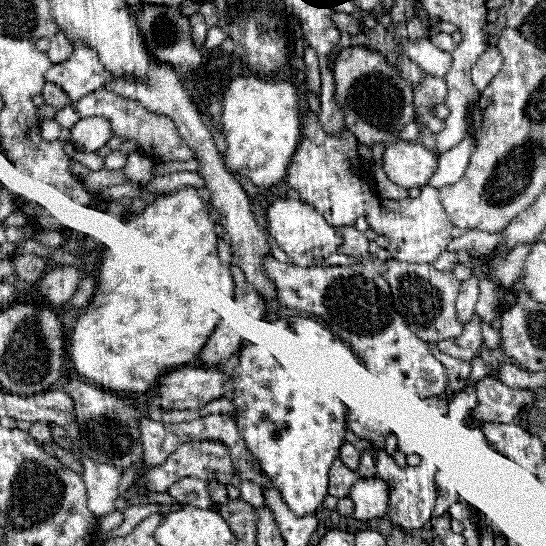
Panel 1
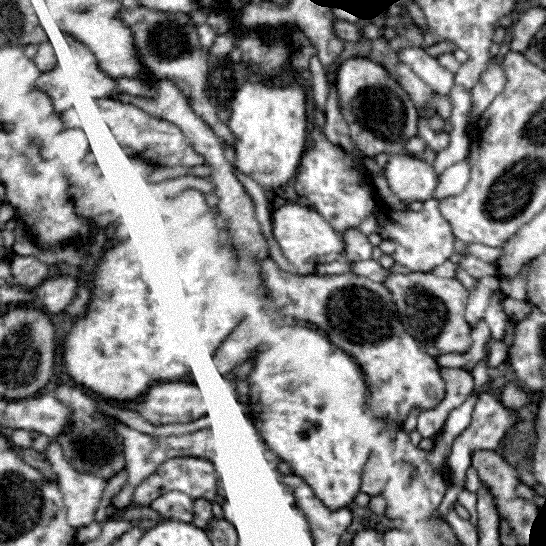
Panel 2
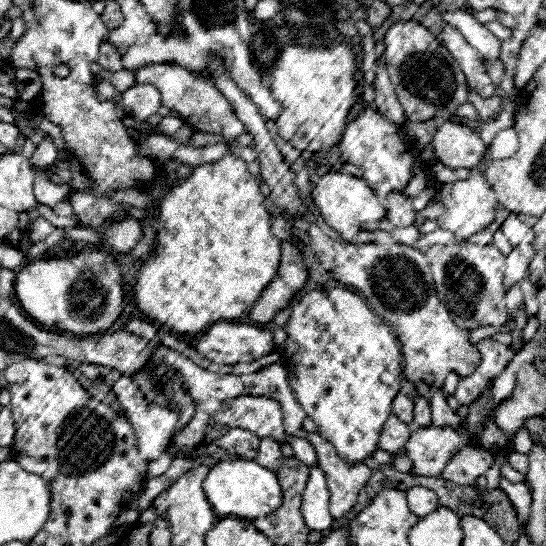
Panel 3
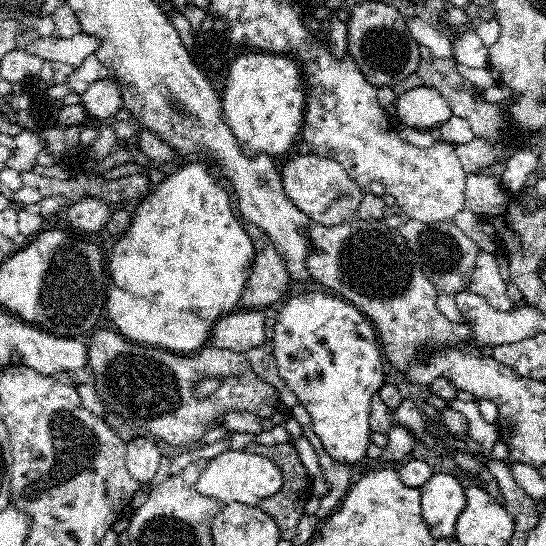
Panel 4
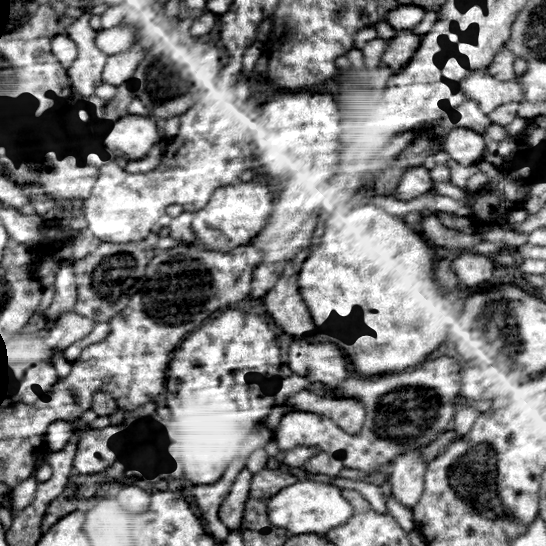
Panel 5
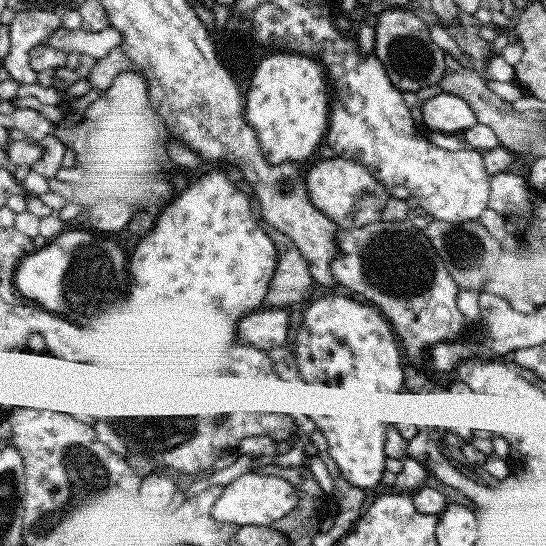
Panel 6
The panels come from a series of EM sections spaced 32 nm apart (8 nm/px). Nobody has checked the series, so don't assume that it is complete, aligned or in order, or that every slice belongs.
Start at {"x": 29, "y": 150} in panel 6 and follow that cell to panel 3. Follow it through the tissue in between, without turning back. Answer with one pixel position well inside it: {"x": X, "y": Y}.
{"x": 1, "y": 137}

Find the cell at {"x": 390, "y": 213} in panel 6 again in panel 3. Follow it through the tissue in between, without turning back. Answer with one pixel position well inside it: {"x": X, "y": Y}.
{"x": 400, "y": 212}

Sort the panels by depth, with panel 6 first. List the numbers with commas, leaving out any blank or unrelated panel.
6, 4, 5, 1, 2, 3

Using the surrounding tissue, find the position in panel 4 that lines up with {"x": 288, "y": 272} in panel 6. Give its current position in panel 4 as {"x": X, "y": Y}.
{"x": 266, "y": 270}

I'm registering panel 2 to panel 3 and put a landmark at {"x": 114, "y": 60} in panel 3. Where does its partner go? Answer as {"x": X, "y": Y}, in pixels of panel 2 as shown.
{"x": 46, "y": 104}

